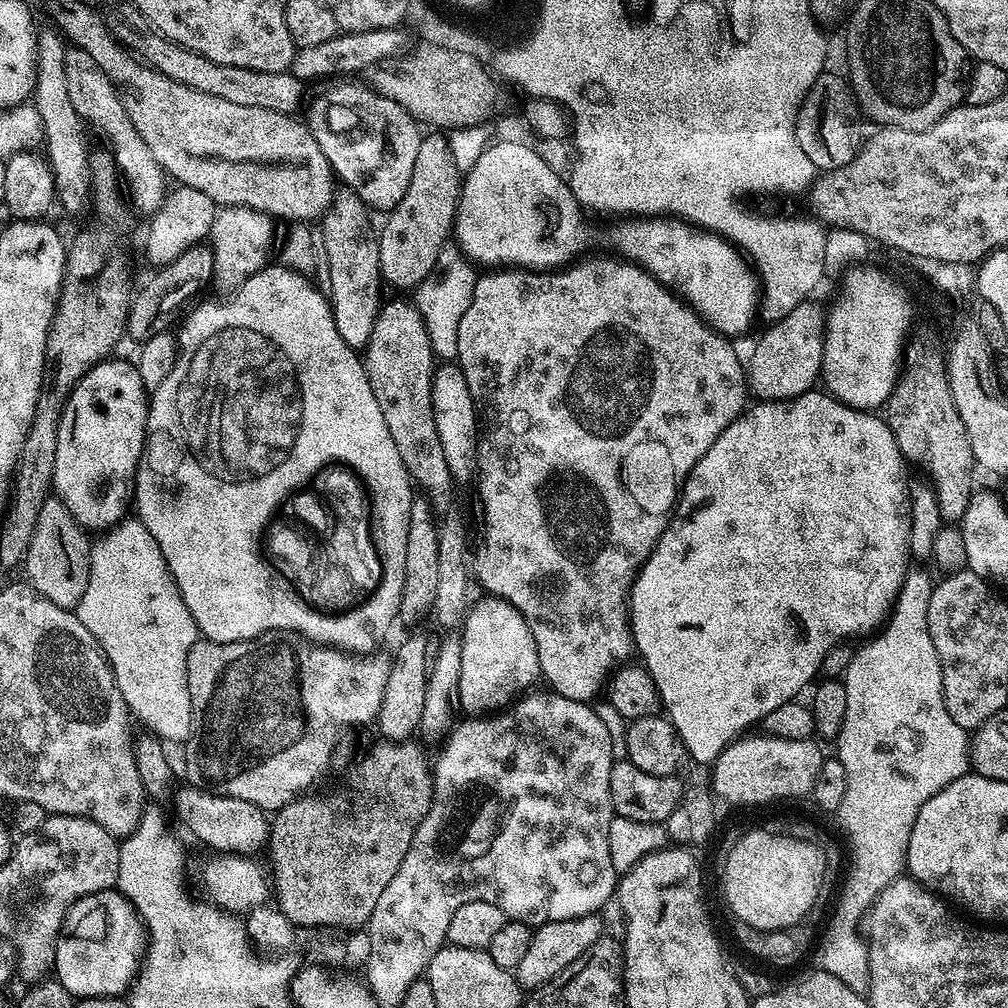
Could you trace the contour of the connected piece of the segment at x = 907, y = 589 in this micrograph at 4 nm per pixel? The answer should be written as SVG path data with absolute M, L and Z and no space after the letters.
M910 570L904 575L900 593L892 603L892 610L876 634L880 636L873 635L868 638L873 638L873 640L868 640L864 645L859 645L856 648L854 658L842 677L846 686L846 718L842 722L840 735L835 737L834 744L836 744L835 755L842 762L842 766L846 766L846 798L842 798L838 819L840 819L841 826L844 827L847 843L856 843L856 856L860 856L860 860L856 860L856 872L852 872L852 884L848 884L848 896L842 896L843 905L831 915L832 920L827 921L826 927L831 930L832 934L852 934L852 930L854 930L854 934L859 934L862 931L862 925L865 923L872 904L886 890L886 886L890 886L890 882L894 882L897 876L905 871L910 830L914 830L914 818L918 818L918 810L922 810L922 806L926 806L926 802L930 802L930 798L934 798L934 794L938 794L938 790L950 786L950 782L967 776L970 772L972 762L970 736L965 728L958 726L958 722L954 722L954 718L950 718L950 710L946 710L940 659L938 658L938 650L934 650L934 638L930 638L930 630L928 629L928 611L930 610L930 594L933 583L933 577L928 577L924 572Z

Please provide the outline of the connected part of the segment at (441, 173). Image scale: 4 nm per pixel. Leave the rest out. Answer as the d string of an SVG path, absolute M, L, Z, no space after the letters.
M444 134L425 135L418 146L414 171L410 173L410 186L402 194L402 202L387 213L388 221L378 232L380 241L380 267L383 275L416 276L423 278L441 263L440 251L448 236L453 235L460 207L462 173L448 149L448 136Z

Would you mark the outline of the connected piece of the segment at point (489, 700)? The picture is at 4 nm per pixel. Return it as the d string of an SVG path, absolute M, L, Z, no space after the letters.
M485 595L483 599L477 604L475 601L469 607L459 633L462 642L462 678L458 682L456 698L459 711L461 708L463 715L468 718L483 718L507 709L513 701L523 697L533 687L531 684L535 680L541 679L538 650L534 634L530 634L530 626L526 626L526 618L522 618L522 614L514 610L514 606L496 596Z

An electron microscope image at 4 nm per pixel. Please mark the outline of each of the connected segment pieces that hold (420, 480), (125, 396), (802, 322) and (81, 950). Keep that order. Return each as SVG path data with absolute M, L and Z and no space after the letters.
M404 300L381 303L362 359L370 390L374 390L374 398L378 398L382 418L386 418L390 438L394 438L394 446L398 446L398 455L402 457L408 475L419 487L421 484L428 491L427 497L435 509L447 509L454 479L450 466L446 466L442 438L438 438L438 426L434 422L432 379L436 376L438 357L432 351L430 334L419 307Z
M109 358L101 360L99 364L94 365L91 370L85 374L72 388L68 400L64 403L64 409L60 414L58 422L58 454L54 454L54 478L52 479L52 491L59 496L61 502L74 514L74 518L86 530L107 530L114 524L120 523L125 519L127 510L130 508L130 501L134 496L134 485L136 483L136 469L140 466L140 458L144 455L144 437L148 434L148 406L150 403L149 393L145 392L142 380L139 377L139 370L135 363L127 364L124 360Z
M809 298L798 302L790 314L771 323L760 336L752 361L747 361L746 375L751 391L761 401L793 400L817 387L824 367L824 332L828 327L826 308Z
M109 890L106 892L95 892L86 898L82 898L78 902L74 902L74 906L70 906L70 910L66 914L64 924L60 927L60 936L56 940L56 963L54 965L55 979L60 981L60 985L71 994L73 998L83 998L85 996L115 996L123 997L129 991L130 985L133 983L134 977L138 972L138 965L141 963L142 957L146 952L146 929L139 916L136 915L135 906L123 896L119 890Z

